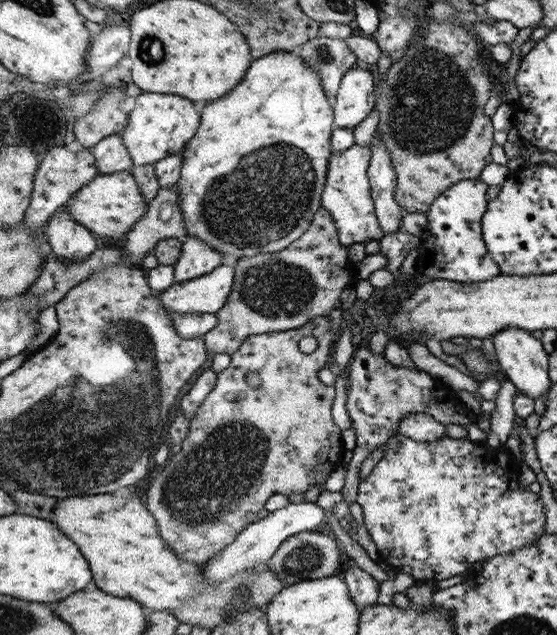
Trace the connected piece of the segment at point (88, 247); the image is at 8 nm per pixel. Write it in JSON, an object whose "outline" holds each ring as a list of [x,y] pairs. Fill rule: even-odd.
{"outline":[[[68,203],[53,218],[45,229],[46,247],[62,263],[82,263],[99,249],[97,239],[88,228],[78,224],[67,211]]]}

